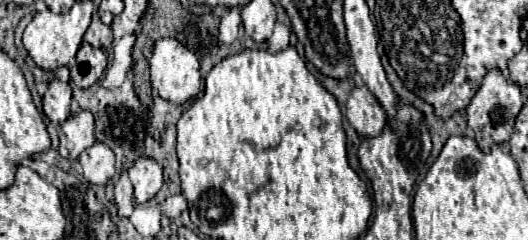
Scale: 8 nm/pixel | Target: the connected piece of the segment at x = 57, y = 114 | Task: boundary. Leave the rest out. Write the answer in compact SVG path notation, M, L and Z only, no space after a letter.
M61 80L49 82L49 88L43 96L43 112L53 122L63 122L69 116L71 104L71 86Z

